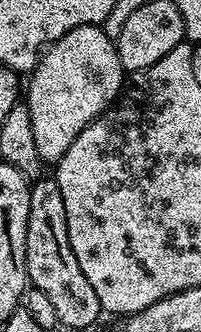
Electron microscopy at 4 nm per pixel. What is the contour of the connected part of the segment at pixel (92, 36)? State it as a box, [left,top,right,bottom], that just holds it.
[25,25,125,163]

